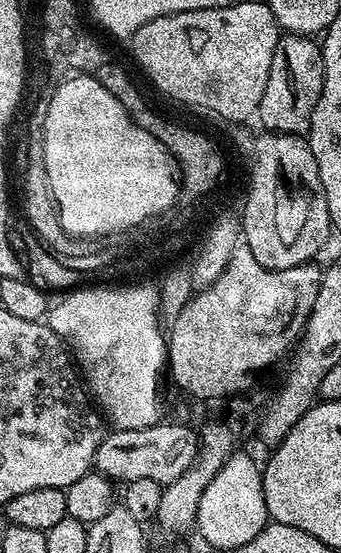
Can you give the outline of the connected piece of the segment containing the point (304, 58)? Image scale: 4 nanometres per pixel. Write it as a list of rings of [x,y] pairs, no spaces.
[[[282,32],[277,38],[275,55],[271,55],[271,75],[267,75],[267,91],[263,91],[259,118],[266,130],[275,133],[309,132],[311,111],[319,103],[323,91],[323,55],[321,46],[313,37]]]

